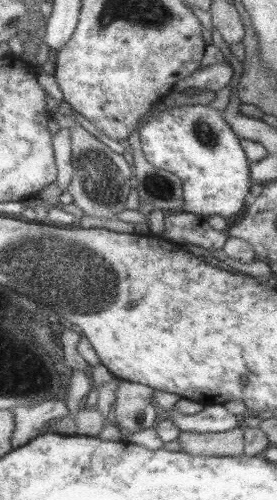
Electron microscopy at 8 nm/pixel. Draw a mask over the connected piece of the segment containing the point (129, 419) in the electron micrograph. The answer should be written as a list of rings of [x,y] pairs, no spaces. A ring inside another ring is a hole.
[[[119,379],[112,421],[126,433],[151,428],[157,418],[153,392],[146,384]]]

